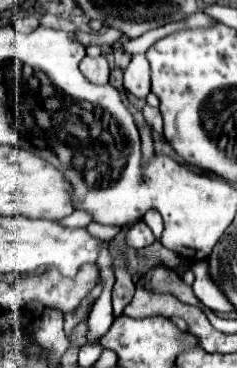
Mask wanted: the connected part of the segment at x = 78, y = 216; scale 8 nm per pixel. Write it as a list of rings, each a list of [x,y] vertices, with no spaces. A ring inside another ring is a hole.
[[[77,210],[71,216],[59,220],[59,224],[65,226],[65,228],[85,228],[89,222],[91,222],[89,214],[87,212],[77,212]]]

